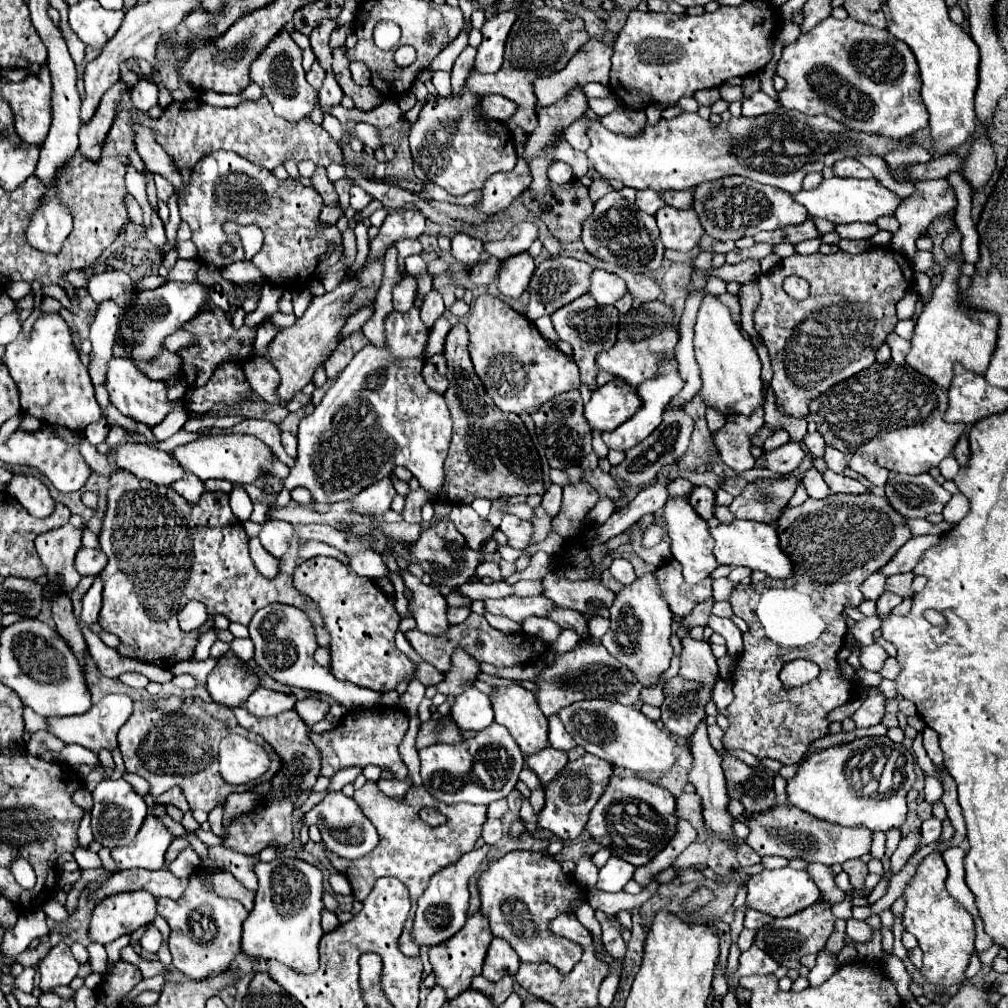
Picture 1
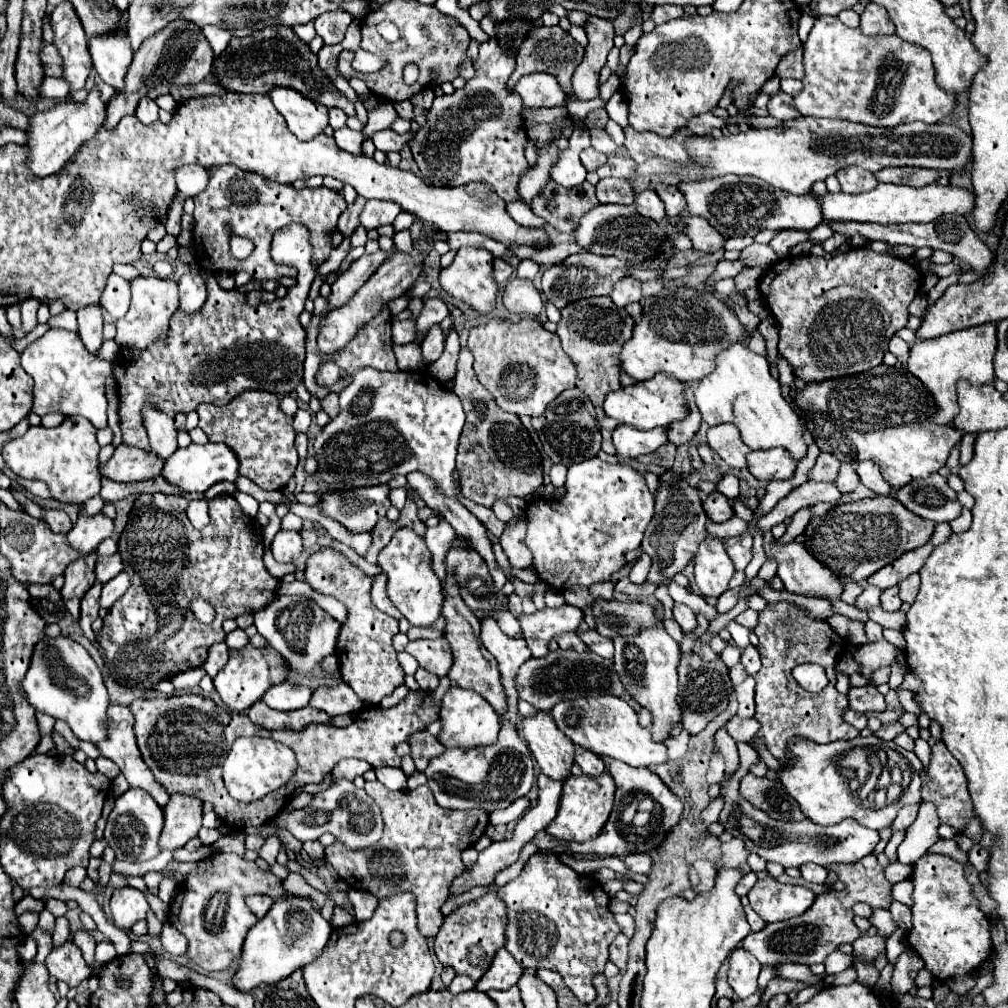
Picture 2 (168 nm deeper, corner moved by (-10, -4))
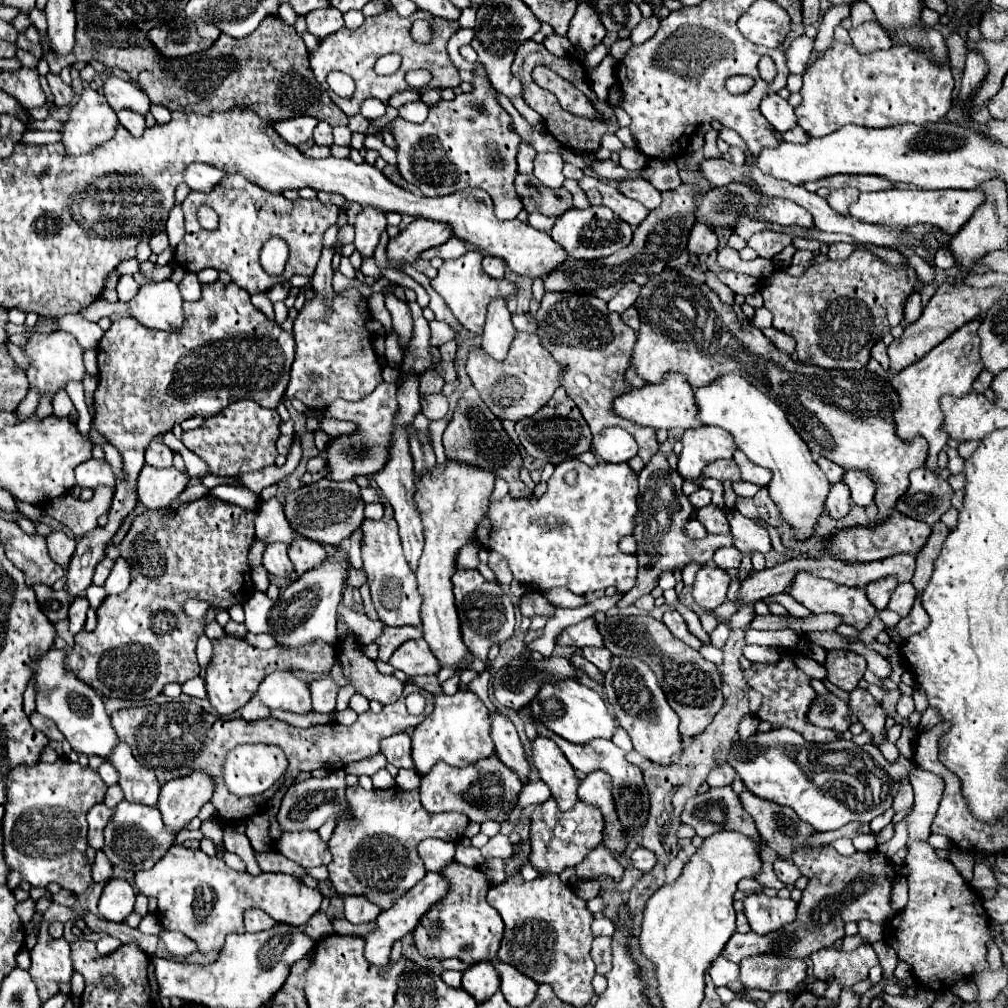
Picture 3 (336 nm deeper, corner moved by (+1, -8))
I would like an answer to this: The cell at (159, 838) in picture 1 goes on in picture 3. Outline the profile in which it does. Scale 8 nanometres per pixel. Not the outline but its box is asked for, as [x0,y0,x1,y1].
[158,773,214,831]

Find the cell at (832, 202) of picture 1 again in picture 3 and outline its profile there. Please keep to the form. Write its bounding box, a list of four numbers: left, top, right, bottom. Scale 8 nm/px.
[850,189,984,235]

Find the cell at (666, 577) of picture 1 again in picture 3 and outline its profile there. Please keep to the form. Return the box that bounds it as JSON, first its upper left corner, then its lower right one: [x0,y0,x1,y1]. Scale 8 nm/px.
[662,611,702,649]

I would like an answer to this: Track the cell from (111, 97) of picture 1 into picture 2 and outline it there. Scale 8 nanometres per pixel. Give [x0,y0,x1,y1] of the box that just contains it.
[103,21,213,129]

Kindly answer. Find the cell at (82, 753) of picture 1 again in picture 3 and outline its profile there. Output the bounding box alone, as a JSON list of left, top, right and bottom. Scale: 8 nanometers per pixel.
[98,761,118,785]

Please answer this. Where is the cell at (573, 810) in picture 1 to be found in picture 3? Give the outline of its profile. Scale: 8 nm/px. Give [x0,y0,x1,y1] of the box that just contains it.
[530,797,602,875]

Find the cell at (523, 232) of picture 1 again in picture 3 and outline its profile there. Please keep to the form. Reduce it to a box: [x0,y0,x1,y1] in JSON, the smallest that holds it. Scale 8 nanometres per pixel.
[420,237,468,261]

